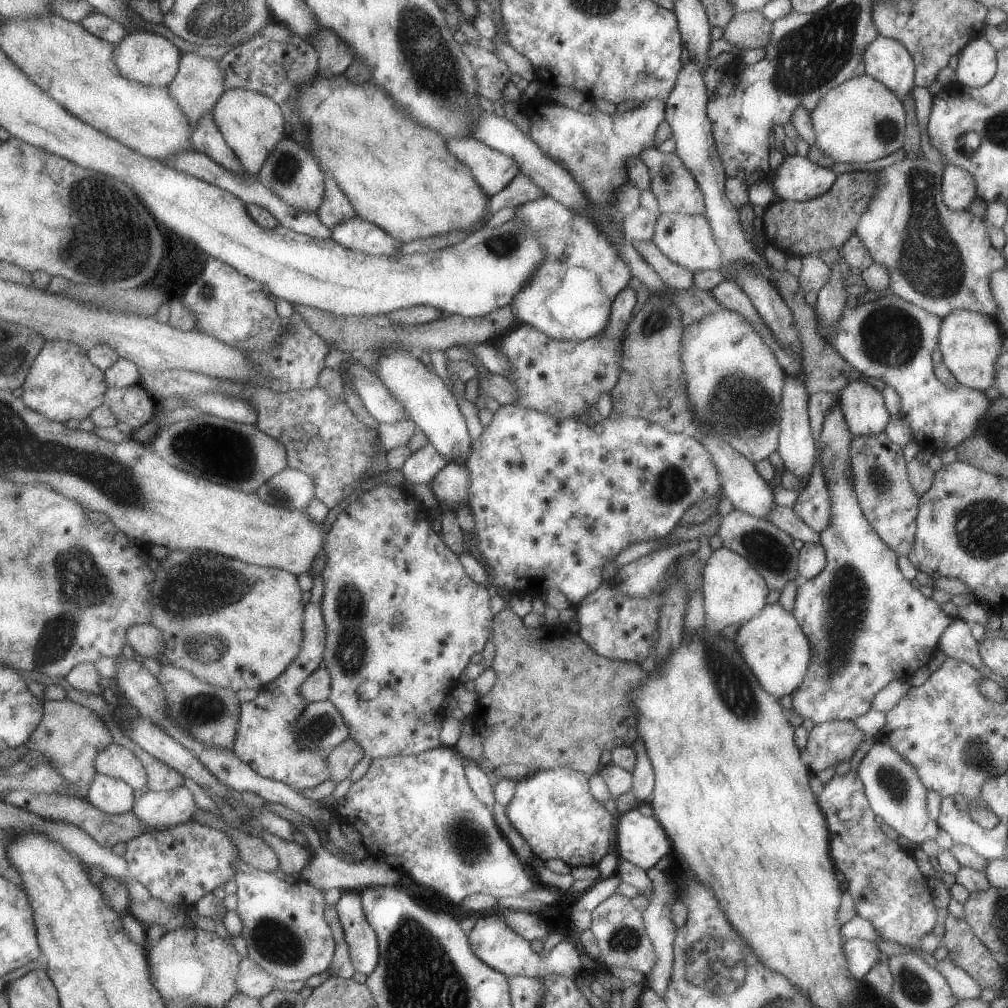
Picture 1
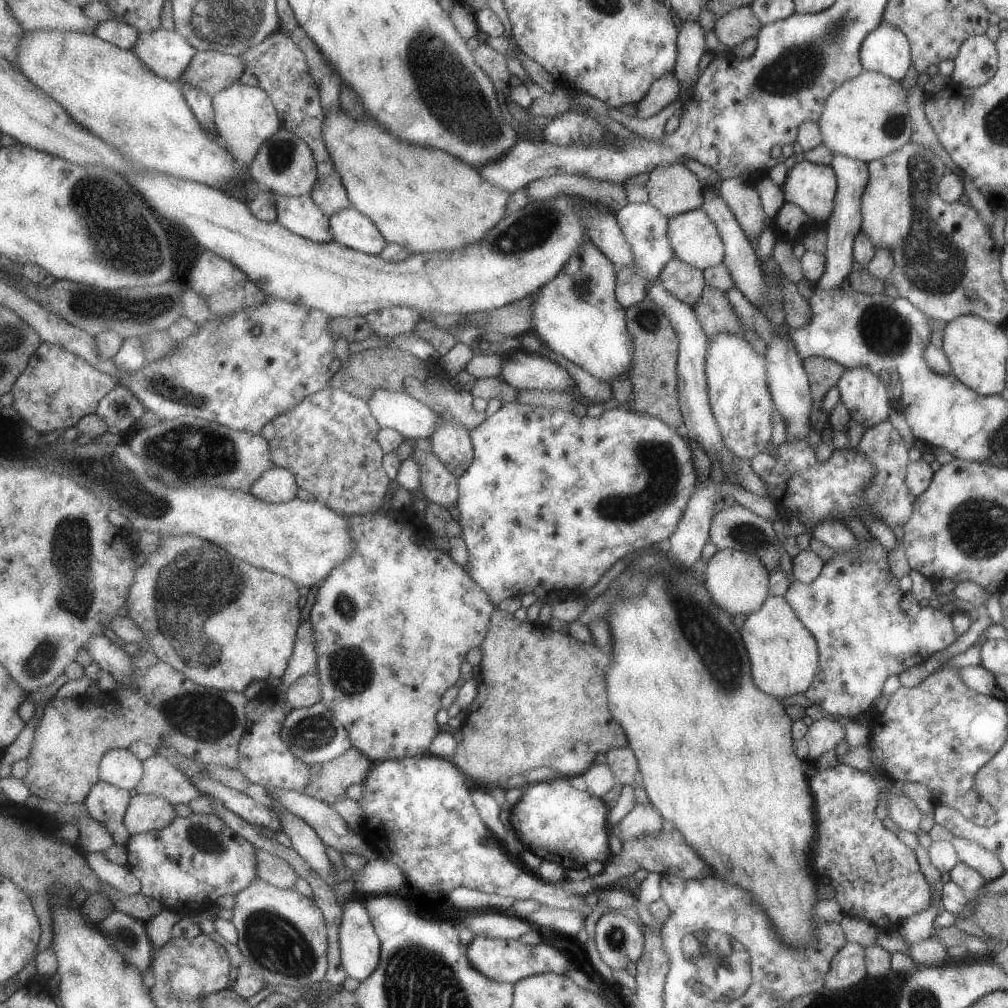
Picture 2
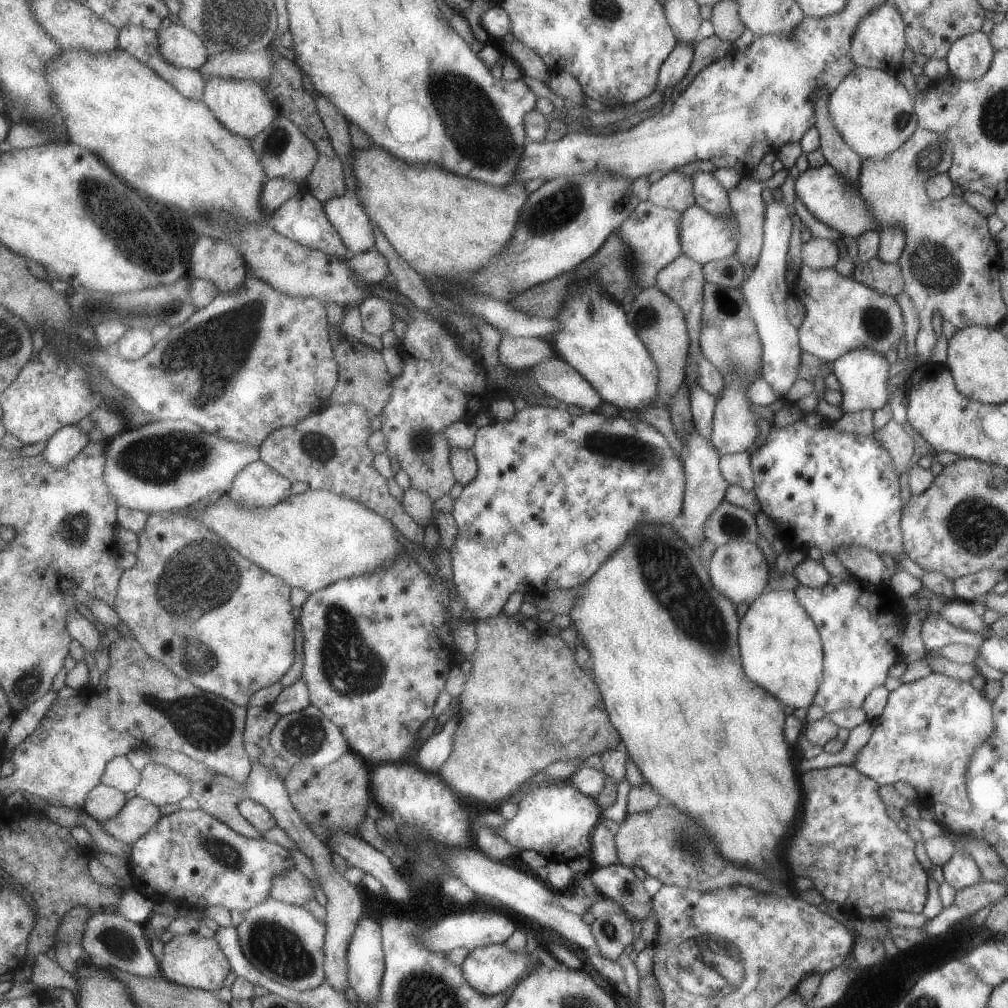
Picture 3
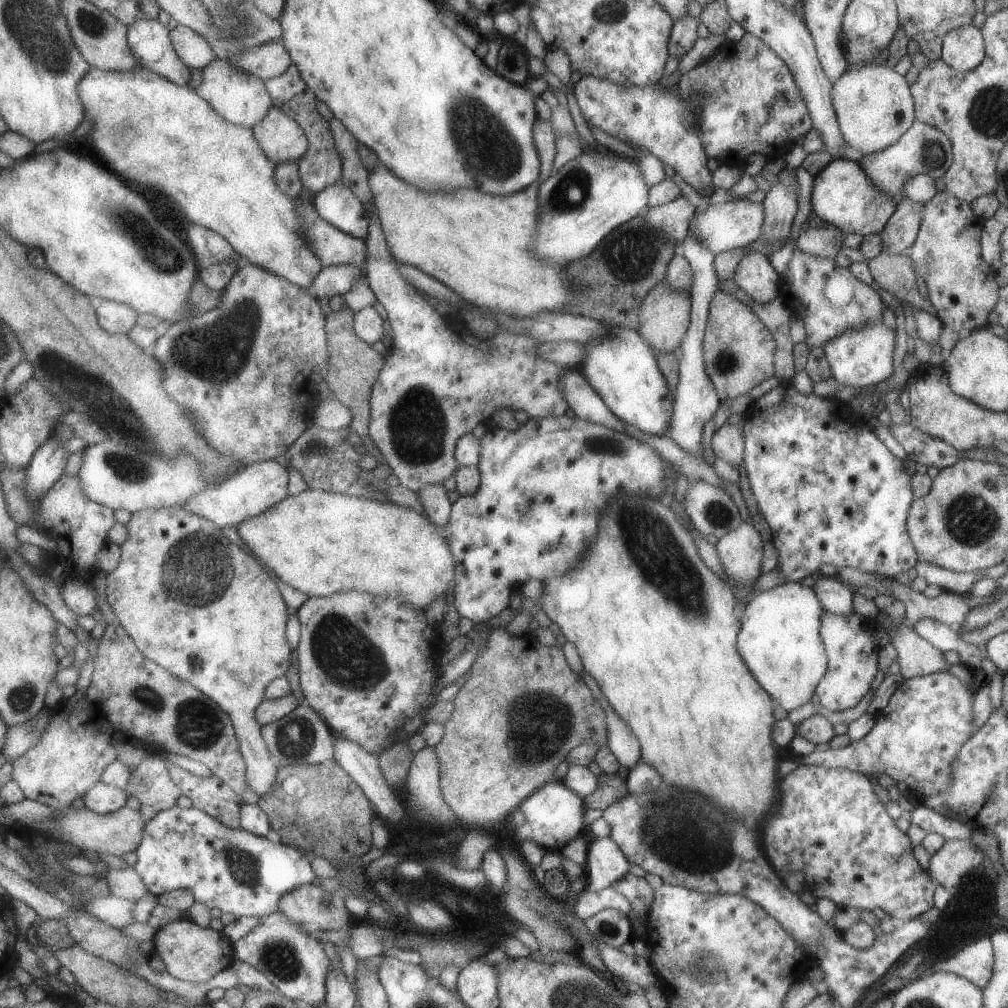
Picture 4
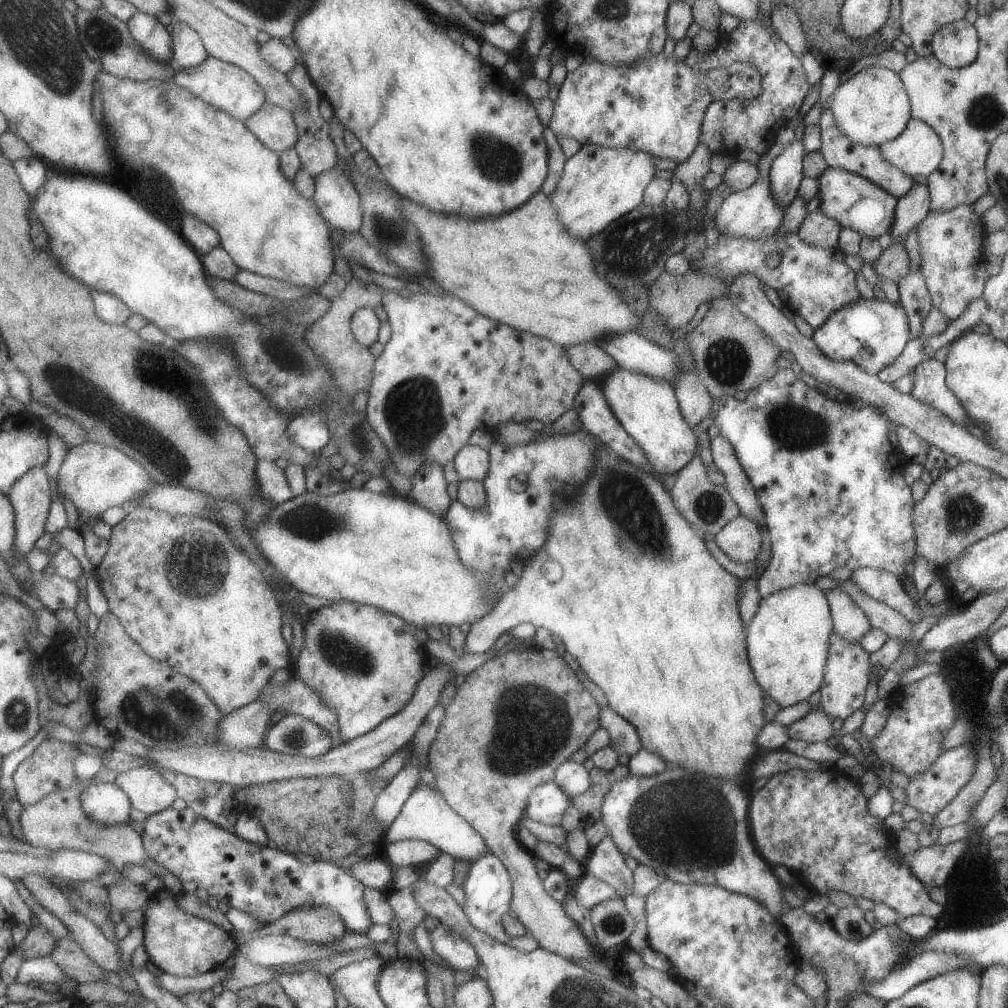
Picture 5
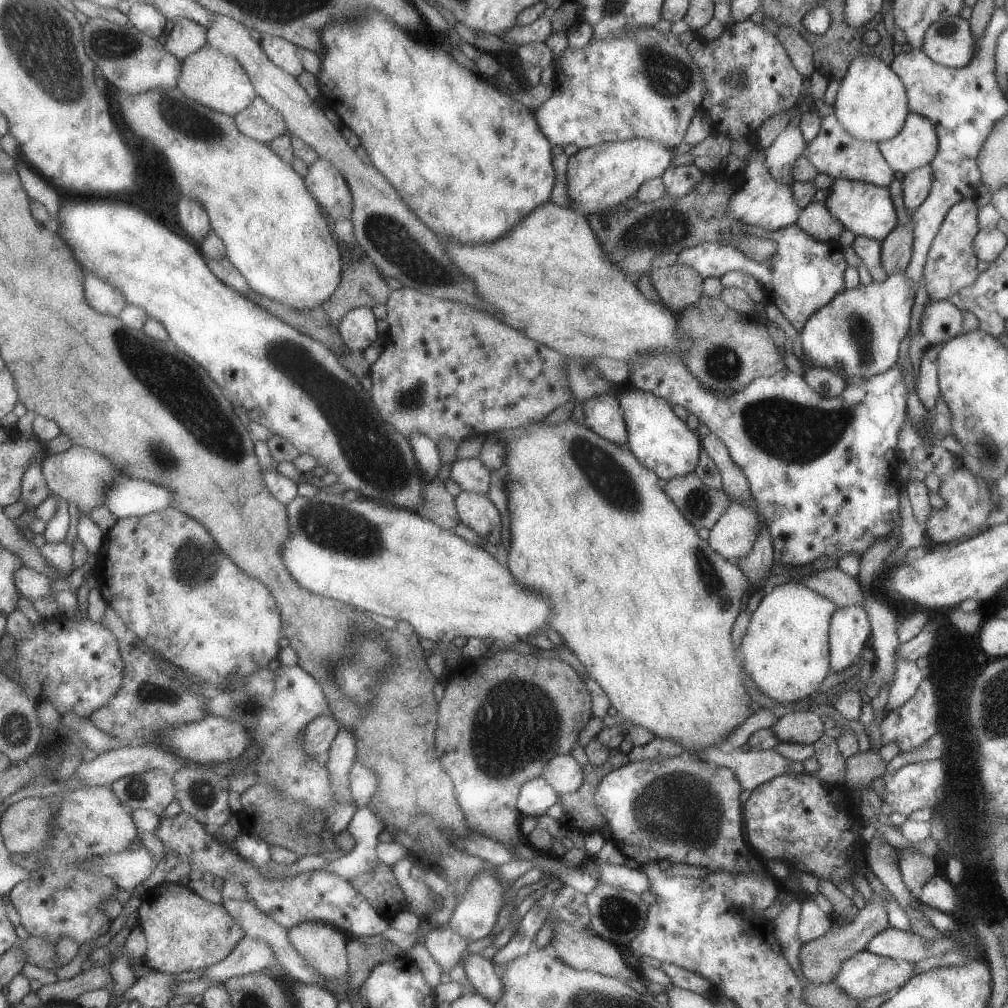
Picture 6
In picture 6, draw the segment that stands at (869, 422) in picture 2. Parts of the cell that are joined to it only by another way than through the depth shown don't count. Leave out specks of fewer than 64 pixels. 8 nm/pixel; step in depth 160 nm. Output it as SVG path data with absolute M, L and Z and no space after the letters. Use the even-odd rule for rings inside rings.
M895 272L882 282L844 289L806 321L800 331L803 354L816 367L838 372L846 382L848 377L862 380L886 372L899 360L901 342L910 330L914 296L905 272Z

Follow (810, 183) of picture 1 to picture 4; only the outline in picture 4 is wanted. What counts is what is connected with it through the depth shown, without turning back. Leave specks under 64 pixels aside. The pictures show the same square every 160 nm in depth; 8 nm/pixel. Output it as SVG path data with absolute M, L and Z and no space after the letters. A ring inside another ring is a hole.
M832 159L820 174L813 177L811 190L812 212L822 221L838 227L847 236L881 233L897 204L888 195L882 194L866 176L862 167L850 159Z

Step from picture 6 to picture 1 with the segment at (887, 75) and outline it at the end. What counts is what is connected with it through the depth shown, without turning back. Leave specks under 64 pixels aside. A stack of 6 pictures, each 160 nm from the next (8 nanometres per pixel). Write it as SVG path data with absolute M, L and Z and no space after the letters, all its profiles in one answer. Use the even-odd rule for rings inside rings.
M868 74L830 89L809 113L816 144L835 162L866 164L888 155L896 158L905 143L907 112L903 102Z

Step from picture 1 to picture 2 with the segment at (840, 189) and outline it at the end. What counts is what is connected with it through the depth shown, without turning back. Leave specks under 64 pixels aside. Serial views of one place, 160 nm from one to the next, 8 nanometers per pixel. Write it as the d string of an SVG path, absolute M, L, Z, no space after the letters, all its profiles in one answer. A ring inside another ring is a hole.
M784 202L780 210L776 220L772 222L772 226L776 229L776 239L793 243L801 242L804 234L810 230L816 220L794 203Z

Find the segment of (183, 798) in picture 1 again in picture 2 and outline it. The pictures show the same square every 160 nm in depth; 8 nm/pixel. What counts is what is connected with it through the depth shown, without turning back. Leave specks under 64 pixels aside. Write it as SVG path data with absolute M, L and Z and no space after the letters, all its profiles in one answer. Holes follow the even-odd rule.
M138 792L126 817L126 824L133 835L162 830L179 817L177 805L159 794Z

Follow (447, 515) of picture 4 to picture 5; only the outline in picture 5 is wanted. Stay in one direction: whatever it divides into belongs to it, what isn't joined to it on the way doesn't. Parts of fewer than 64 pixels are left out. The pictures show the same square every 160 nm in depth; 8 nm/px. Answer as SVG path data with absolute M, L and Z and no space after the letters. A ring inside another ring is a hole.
M429 463L412 481L414 500L438 516L444 517L449 512L454 500L442 465Z

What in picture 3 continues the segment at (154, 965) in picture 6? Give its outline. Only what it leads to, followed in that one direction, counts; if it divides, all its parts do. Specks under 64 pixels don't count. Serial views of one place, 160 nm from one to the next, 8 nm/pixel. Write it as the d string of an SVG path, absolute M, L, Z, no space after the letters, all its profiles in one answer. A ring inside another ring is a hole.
M199 932L191 935L178 935L165 945L164 952L164 958L161 962L163 974L179 985L220 992L226 984L228 974L232 974L232 961L216 936L208 939Z

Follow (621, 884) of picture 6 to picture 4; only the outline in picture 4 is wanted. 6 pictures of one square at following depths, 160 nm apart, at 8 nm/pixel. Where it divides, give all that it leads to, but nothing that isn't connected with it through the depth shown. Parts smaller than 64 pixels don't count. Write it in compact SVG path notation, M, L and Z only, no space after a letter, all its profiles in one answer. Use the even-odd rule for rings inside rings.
M611 836L597 838L588 846L585 884L590 891L601 891L615 880L620 880L630 866L626 855Z

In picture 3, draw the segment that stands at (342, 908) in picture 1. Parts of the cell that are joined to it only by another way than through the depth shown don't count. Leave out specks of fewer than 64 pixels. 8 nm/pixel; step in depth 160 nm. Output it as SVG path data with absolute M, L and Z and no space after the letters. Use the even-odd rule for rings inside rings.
M372 916L360 919L349 950L349 977L361 1002L375 1003L381 997L387 956L383 926Z

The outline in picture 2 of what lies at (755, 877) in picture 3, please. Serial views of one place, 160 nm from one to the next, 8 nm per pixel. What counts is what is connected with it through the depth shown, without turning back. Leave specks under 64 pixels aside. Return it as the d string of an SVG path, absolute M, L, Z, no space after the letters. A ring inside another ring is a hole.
M663 821L663 829L657 835L642 835L623 842L619 855L612 855L603 870L592 872L588 877L593 878L596 891L615 887L621 877L629 877L640 868L648 872L664 875L676 875L690 880L703 877L713 871L709 866L686 844L685 838L674 828L672 821Z

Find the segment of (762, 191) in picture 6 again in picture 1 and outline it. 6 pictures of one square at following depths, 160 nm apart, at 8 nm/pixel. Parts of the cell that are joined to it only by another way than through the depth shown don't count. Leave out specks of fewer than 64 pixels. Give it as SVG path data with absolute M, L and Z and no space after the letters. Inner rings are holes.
M660 213L657 216L654 244L672 261L693 273L696 271L718 271L726 261L713 237L711 224L705 215Z

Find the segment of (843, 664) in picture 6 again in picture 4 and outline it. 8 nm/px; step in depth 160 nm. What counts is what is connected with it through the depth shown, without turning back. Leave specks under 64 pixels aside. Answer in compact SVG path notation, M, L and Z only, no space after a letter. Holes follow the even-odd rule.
M816 574L818 580L813 585L814 592L824 611L834 614L850 614L854 611L853 592L840 579Z

